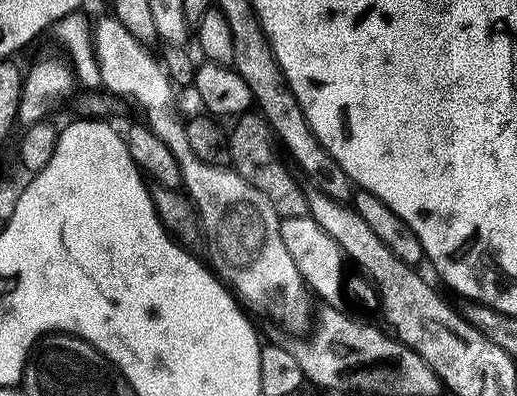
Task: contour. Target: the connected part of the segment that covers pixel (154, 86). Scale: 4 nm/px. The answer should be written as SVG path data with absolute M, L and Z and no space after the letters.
M115 16L95 23L94 45L103 89L117 99L129 98L134 105L141 106L148 117L146 125L166 148L170 148L170 152L174 152L180 175L184 177L183 189L196 207L199 229L212 245L208 250L212 257L210 266L220 281L231 287L241 303L272 306L277 302L280 307L276 314L290 331L296 334L309 331L314 320L314 298L286 244L282 244L282 219L274 204L270 204L270 200L240 177L235 169L211 166L194 156L185 119L176 115L177 91L164 64Z

